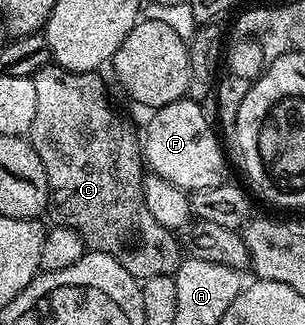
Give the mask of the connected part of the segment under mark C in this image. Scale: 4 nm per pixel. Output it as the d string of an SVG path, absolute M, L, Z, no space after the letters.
M50 64L39 68L37 73L32 77L35 84L35 120L31 120L31 128L27 137L29 143L35 148L39 160L43 160L43 168L47 172L47 184L49 185L48 217L53 217L52 221L56 225L66 226L75 232L79 232L79 236L84 240L86 247L90 251L106 254L115 260L119 260L119 264L123 264L123 268L127 268L127 272L131 272L131 276L135 279L144 280L151 276L174 275L179 267L181 267L183 261L183 247L178 235L174 231L168 230L166 226L159 224L159 220L155 220L155 216L151 216L151 212L143 200L143 196L141 195L143 162L139 157L138 135L136 138L127 127L121 126L121 118L113 111L113 106L109 103L109 94L105 91L105 82L100 78L101 76L97 72L71 72L70 70L64 70L64 68L56 64Z

